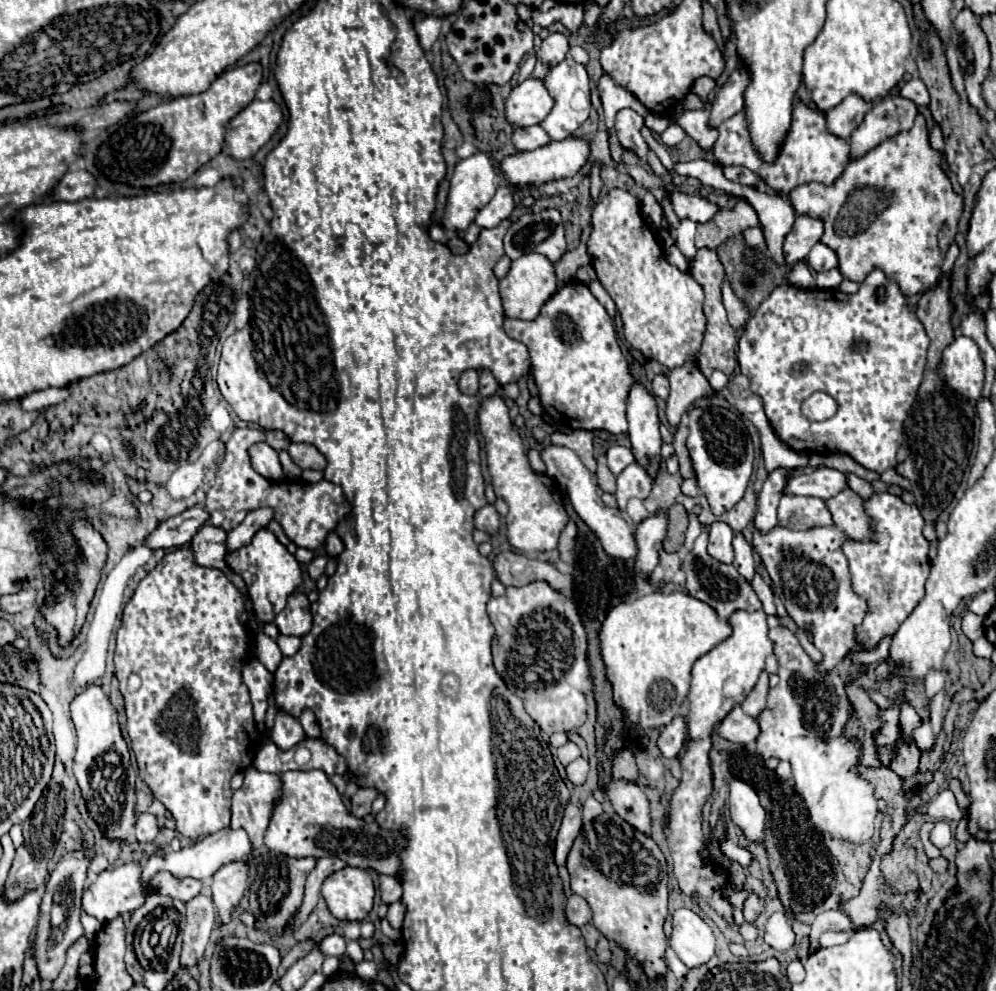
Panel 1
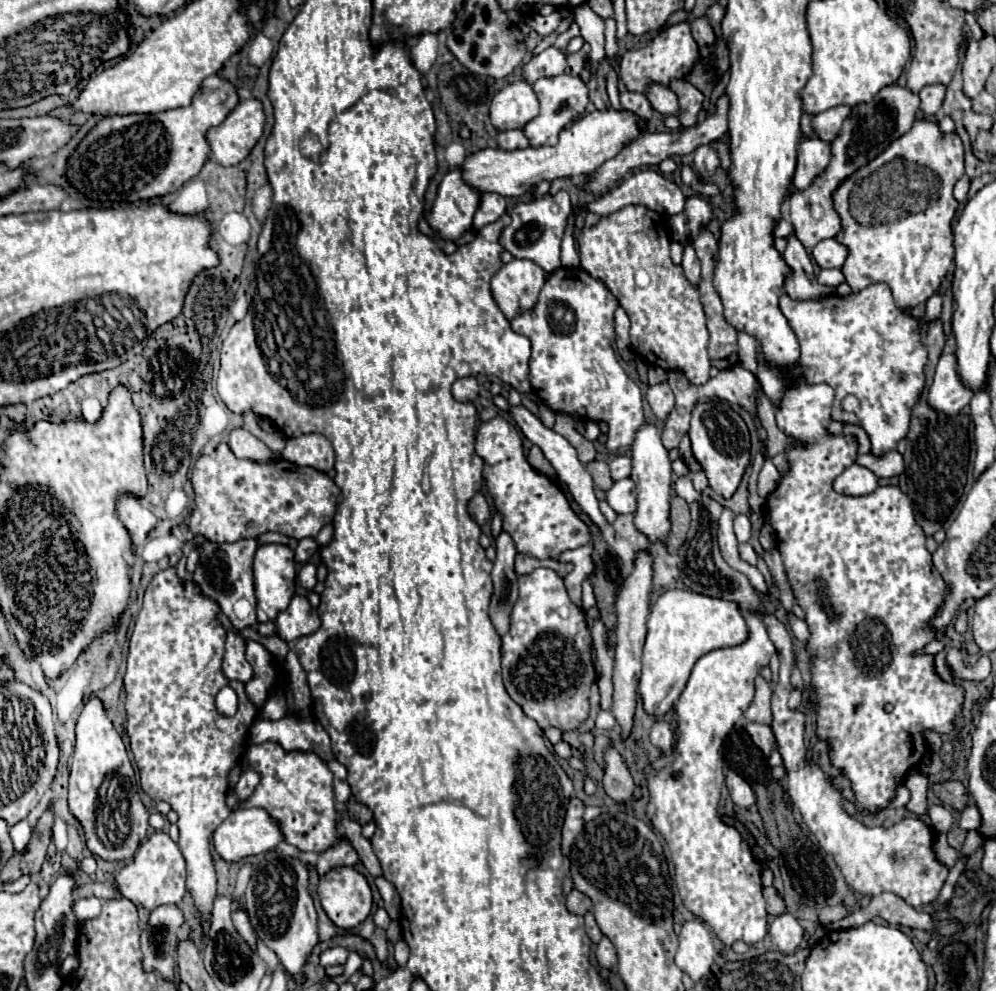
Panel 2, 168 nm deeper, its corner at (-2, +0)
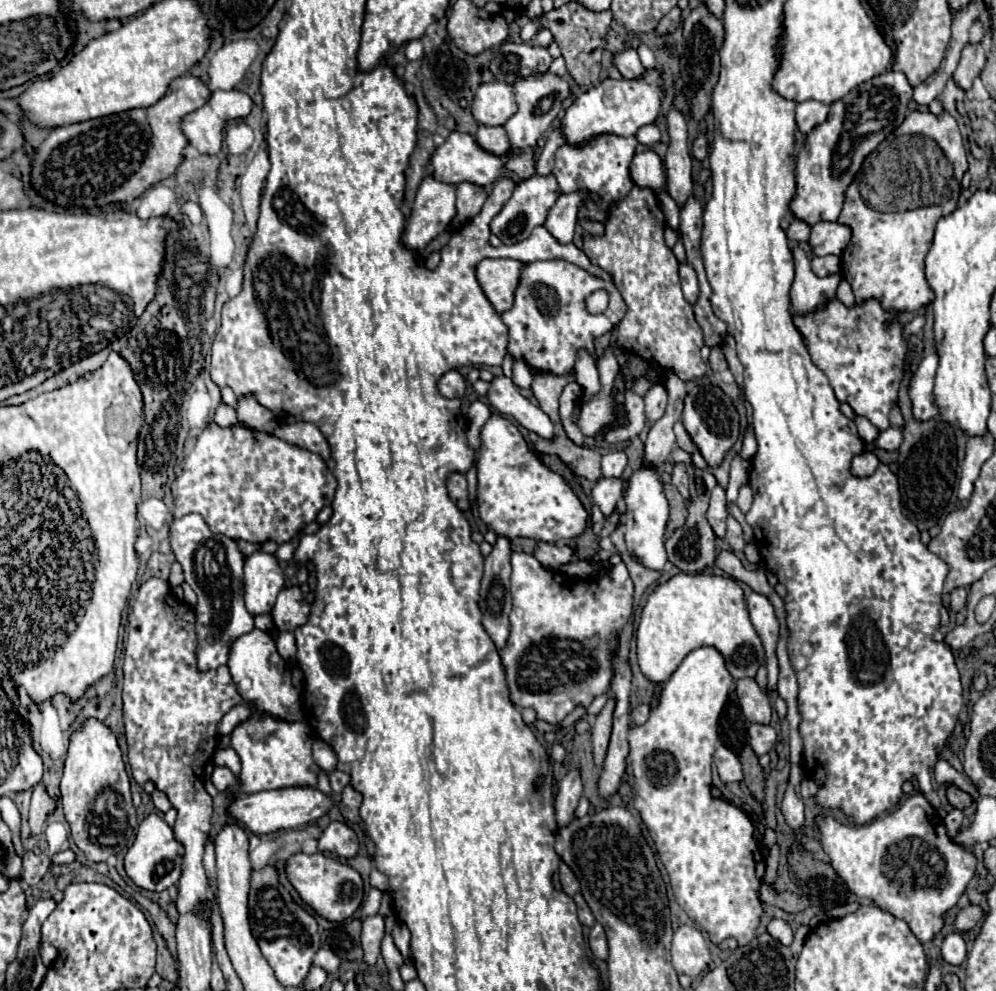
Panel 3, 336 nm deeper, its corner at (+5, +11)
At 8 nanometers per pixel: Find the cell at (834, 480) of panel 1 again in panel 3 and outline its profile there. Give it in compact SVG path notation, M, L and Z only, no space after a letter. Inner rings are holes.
M865 451L865 453L861 453L861 455L857 455L857 457L853 459L853 467L851 467L851 471L853 471L857 477L869 477L871 473L875 473L877 467L879 467L879 459L877 459L877 455Z

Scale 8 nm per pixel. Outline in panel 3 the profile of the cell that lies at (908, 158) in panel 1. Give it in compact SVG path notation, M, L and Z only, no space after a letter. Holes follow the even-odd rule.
M913 111L905 117L903 125L895 129L857 173L855 181L847 189L847 199L839 215L839 223L851 227L853 237L841 255L841 273L853 287L855 303L877 299L889 313L917 311L933 301L933 291L925 279L925 255L931 249L935 225L941 217L951 215L957 209L961 193L959 179L967 171L967 155L957 121L943 111L941 115Z

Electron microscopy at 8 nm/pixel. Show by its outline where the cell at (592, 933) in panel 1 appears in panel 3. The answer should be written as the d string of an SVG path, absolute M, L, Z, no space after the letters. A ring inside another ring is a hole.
M575 893L575 895L573 895L573 901L575 901L575 905L577 905L577 915L579 915L579 921L581 921L583 925L587 925L587 927L595 925L595 917L593 917L591 909L587 907L587 903L585 903L583 895L581 895L581 893Z

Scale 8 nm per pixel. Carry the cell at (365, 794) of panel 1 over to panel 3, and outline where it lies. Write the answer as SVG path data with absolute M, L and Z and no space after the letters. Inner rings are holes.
M351 785L345 787L345 791L341 793L341 801L339 801L339 811L341 815L349 821L349 823L361 823L361 817L359 817L359 807L361 807L361 793L355 791Z

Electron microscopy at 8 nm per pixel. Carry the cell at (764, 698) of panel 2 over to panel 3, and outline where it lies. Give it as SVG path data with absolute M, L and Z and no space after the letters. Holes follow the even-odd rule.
M755 679L737 681L737 697L741 711L749 723L767 725L771 721L771 705L767 693L757 685Z

